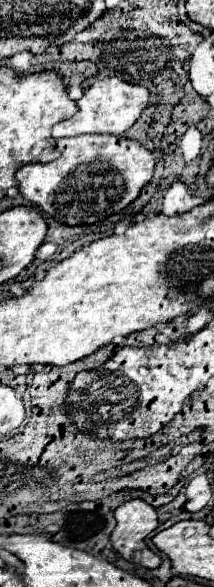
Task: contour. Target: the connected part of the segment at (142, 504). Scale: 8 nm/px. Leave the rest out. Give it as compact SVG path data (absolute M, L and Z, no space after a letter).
M129 500L115 510L117 526L111 534L113 548L129 562L145 568L159 568L161 556L149 550L145 544L147 534L151 534L157 522L157 510L145 500Z

